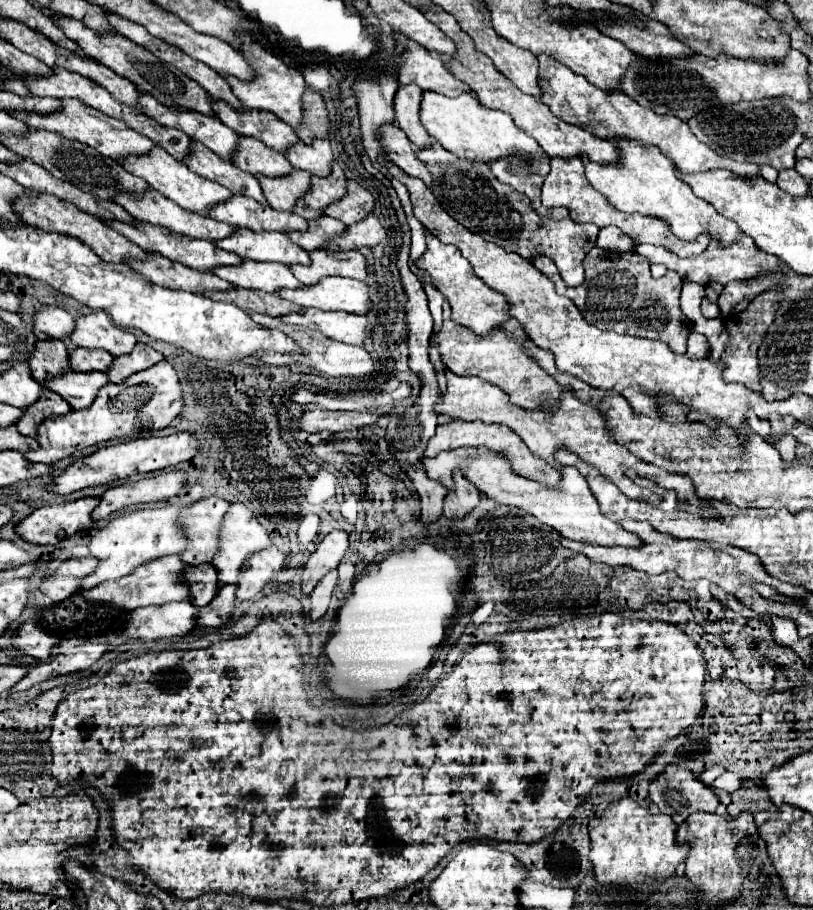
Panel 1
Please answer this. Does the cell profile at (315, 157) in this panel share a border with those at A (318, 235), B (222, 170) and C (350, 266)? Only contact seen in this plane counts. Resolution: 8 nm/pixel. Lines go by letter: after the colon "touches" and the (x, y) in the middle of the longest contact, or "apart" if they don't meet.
A: apart
B: apart
C: apart

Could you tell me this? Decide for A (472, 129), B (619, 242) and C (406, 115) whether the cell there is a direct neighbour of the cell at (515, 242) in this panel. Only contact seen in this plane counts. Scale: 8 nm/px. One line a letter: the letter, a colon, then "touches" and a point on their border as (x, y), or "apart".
A: touches (459, 156)
B: touches (596, 236)
C: touches (425, 147)

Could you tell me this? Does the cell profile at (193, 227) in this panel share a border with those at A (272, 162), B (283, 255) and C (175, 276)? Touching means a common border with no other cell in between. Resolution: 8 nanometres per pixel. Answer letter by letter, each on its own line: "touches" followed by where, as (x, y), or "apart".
A: apart
B: touches (227, 237)
C: apart

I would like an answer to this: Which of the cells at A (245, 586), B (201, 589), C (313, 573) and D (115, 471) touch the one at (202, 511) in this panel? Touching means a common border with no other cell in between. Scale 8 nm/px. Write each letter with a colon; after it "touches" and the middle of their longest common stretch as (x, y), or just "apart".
A: apart
B: touches (199, 564)
C: apart
D: apart

